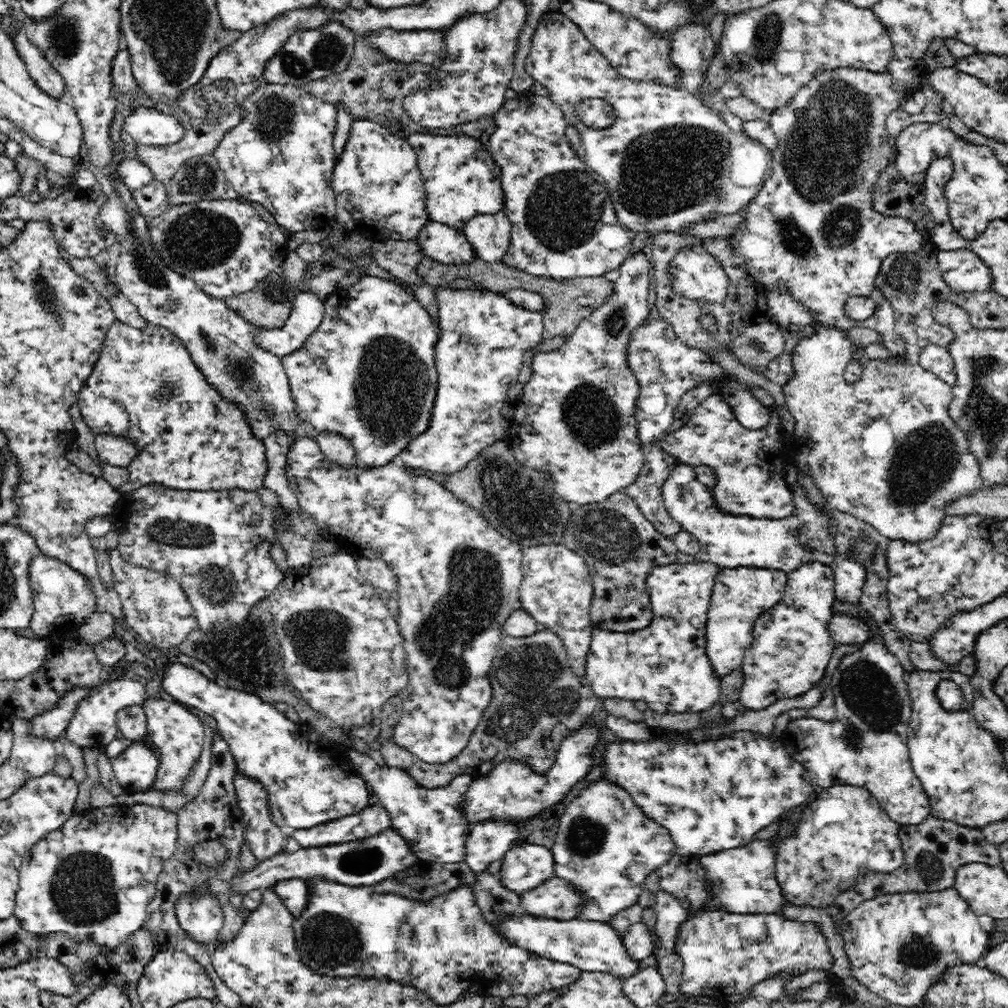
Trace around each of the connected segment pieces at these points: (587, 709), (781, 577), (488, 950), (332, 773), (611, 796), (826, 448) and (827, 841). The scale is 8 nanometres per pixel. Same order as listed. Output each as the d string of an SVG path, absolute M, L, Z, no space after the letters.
M540 629L536 634L524 638L503 635L501 645L494 655L492 668L489 670L489 679L493 686L493 700L487 706L481 722L474 730L473 737L461 754L448 763L430 764L398 746L393 738L390 738L377 746L385 764L405 770L420 786L424 787L447 786L459 775L469 775L473 780L483 778L495 763L508 758L528 762L533 770L546 774L554 764L562 740L571 734L570 730L578 729L584 720L590 719L598 704L598 696L593 693L584 678L574 676L567 666L567 654L562 639L548 629Z
M726 567L714 578L707 610L706 654L714 672L722 678L740 669L746 649L753 641L753 627L763 611L780 602L787 587L788 573L778 567Z
M310 879L308 881L310 882L310 898L308 900L308 906L305 912L302 913L300 917L294 919L293 929L296 939L296 948L300 953L300 959L302 959L302 963L306 964L307 967L316 970L316 972L322 975L330 977L358 976L364 977L364 979L366 980L369 980L370 977L374 977L374 980L398 981L398 983L400 983L402 986L410 986L412 989L418 991L418 993L426 994L426 996L430 997L430 1000L434 1001L434 1004L436 1005L452 1005L454 1001L462 1000L462 998L464 998L466 994L475 994L475 996L480 996L484 998L486 998L487 996L499 996L501 999L505 999L509 996L514 995L528 997L529 999L532 999L534 996L542 992L560 989L568 985L573 985L573 982L578 980L578 978L580 978L580 974L582 974L582 971L580 971L578 967L572 966L571 964L566 964L558 961L551 961L546 957L535 956L534 953L526 952L526 949L520 949L518 948L518 946L508 944L508 941L506 941L506 939L502 939L502 937L498 935L498 932L496 932L494 926L484 920L484 917L482 916L482 911L480 911L480 907L478 907L478 905L476 904L476 897L474 897L474 893L472 893L472 889L470 889L470 887L458 887L457 889L454 889L453 892L441 894L440 897L434 897L427 901L417 901L404 898L403 896L400 896L396 893L380 894L379 892L376 892L374 888L372 888L372 886L350 886L322 879Z
M172 664L164 669L160 669L162 680L160 680L160 686L162 686L166 694L170 694L175 702L184 706L190 706L192 710L198 709L208 716L212 716L218 725L218 732L222 735L223 740L229 745L229 750L234 757L235 768L242 775L250 779L250 781L258 782L264 787L264 792L267 796L267 810L270 812L271 820L278 827L290 826L295 829L309 829L313 826L324 824L325 822L336 821L343 817L350 817L350 814L357 814L360 810L366 809L372 804L372 792L370 791L367 783L359 776L358 771L352 763L348 763L348 748L341 742L330 741L328 738L312 731L308 725L303 725L300 722L294 723L293 720L286 718L286 715L277 710L272 703L266 702L260 697L260 695L250 694L249 691L234 690L233 687L220 688L220 684L210 682L208 677L204 673L200 673L195 668L184 666L183 664Z
M601 778L579 792L559 818L554 846L554 874L570 884L583 898L577 918L607 923L618 912L637 904L644 880L676 854L671 834L661 823L648 818L625 788L609 778Z
M822 326L812 336L807 336L798 341L793 350L794 376L782 385L785 396L785 404L795 418L795 430L789 438L789 443L795 448L794 460L791 463L797 472L804 472L812 476L816 486L819 488L828 508L855 516L868 524L871 524L882 536L891 540L908 541L910 544L920 544L936 536L944 519L949 516L947 510L950 504L960 500L962 497L973 496L978 489L982 488L982 475L979 472L978 461L970 453L970 441L966 433L954 424L954 419L948 414L948 408L952 402L951 386L942 381L932 371L926 370L915 360L900 362L888 358L870 359L865 361L864 370L860 380L854 384L848 384L844 379L844 372L850 362L853 344L848 338L846 331L834 327Z
M837 785L817 791L797 821L796 832L777 845L776 873L786 895L794 906L830 908L836 896L852 888L868 872L890 872L902 866L904 850L900 837L901 825L894 822L879 805L877 798L858 785Z

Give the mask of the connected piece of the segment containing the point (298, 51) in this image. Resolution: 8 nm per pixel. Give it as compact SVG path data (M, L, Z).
M328 21L324 26L311 30L296 30L284 46L270 58L264 69L265 82L302 87L308 82L344 72L354 56L358 33L346 29L338 21Z

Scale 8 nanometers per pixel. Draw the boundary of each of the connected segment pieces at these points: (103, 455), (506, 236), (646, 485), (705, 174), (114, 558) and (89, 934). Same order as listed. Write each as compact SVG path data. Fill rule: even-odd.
M99 434L95 438L95 447L98 460L110 466L128 468L135 456L134 444L126 437Z
M503 211L476 214L462 228L465 238L478 252L478 259L488 263L503 263L511 240L510 219Z
M658 441L655 444L642 444L641 449L644 455L642 470L636 482L622 492L637 502L642 515L649 519L658 531L672 539L672 536L683 528L668 513L662 498L662 486L678 462L660 448Z
M548 10L541 16L531 42L530 53L525 59L527 74L534 82L546 86L548 98L564 113L567 126L576 127L580 133L582 159L591 172L598 173L606 181L606 190L618 220L628 230L650 235L682 231L696 222L714 220L724 214L742 213L748 202L758 194L760 188L736 186L730 174L730 142L746 142L748 136L732 131L707 102L684 88L671 88L652 81L635 81L615 72L577 23L560 10ZM584 98L603 98L613 108L615 121L606 132L584 125L576 115L576 106Z
M118 549L107 552L113 572L113 590L118 593L122 601L123 613L132 630L141 636L141 642L158 649L172 648L182 644L186 634L190 634L195 624L194 609L182 592L179 584L173 578L151 572L144 568L126 564L119 556Z
M133 804L132 806L113 805L109 807L91 808L84 814L75 814L69 818L64 826L48 833L42 840L35 844L34 848L24 858L19 873L19 887L15 896L14 916L25 931L34 934L48 934L49 940L57 933L68 934L74 942L90 941L96 945L110 947L112 950L119 944L126 942L132 932L140 929L147 917L147 906L154 898L156 889L154 885L164 868L164 862L174 855L178 843L177 813L162 807L150 806L149 804Z

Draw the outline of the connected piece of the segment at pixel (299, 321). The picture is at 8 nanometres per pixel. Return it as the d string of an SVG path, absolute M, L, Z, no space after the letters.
M314 292L296 293L293 311L286 319L285 325L281 329L255 329L251 332L254 344L263 352L280 358L296 352L321 325L325 313L324 306L324 301Z

